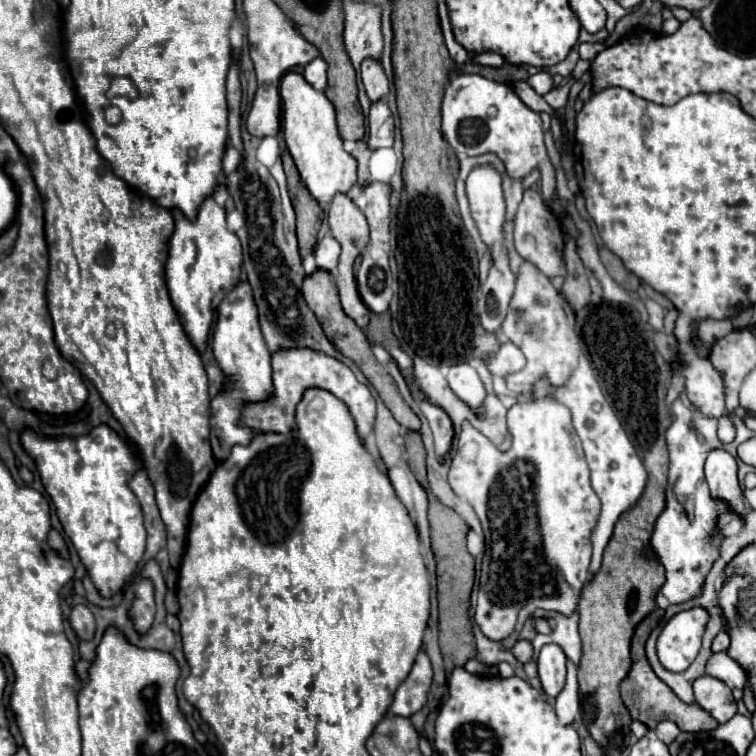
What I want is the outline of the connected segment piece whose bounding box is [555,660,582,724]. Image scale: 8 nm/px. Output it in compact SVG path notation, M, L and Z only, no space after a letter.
M569 660L567 662L567 684L557 696L555 710L561 724L571 724L575 718L580 718L579 712L579 688L577 688L577 666Z

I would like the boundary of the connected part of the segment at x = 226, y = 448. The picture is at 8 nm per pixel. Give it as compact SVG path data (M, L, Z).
M239 282L223 298L217 310L217 324L213 330L213 354L227 378L227 386L211 400L211 448L219 462L227 460L235 444L249 444L253 438L251 428L239 428L239 414L245 402L265 400L271 390L271 352L263 342L259 330L259 314L255 310L255 300L251 294L251 284Z

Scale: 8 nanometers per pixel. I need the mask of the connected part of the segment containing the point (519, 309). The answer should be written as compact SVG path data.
M523 262L517 274L517 288L511 298L509 314L501 326L503 336L515 342L527 358L527 366L507 376L507 388L515 394L529 394L539 376L547 376L553 386L563 386L577 366L579 344L575 334L575 316L565 308L565 298L553 288L551 280L543 276L531 262Z

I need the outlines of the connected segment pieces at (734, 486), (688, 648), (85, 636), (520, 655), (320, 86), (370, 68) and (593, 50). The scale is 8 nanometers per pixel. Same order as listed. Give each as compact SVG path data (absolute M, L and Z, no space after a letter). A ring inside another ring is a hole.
M713 450L705 462L705 478L711 488L711 496L727 504L727 508L745 518L745 496L737 482L737 462L725 450Z
M703 608L679 612L665 624L657 640L657 654L667 670L683 672L693 662L701 648L705 624L707 612Z
M83 604L75 606L69 620L71 620L71 626L73 626L73 630L77 632L77 636L81 640L91 640L93 638L95 620L93 620L93 614L91 614L91 610L87 606L83 606Z
M519 640L519 642L511 648L511 652L513 652L515 658L517 658L519 662L523 662L523 664L533 658L533 646L531 646L529 640Z
M319 56L315 60L311 60L307 66L305 66L305 72L303 72L305 80L315 88L315 90L325 90L327 86L327 62Z
M367 58L367 62L363 62L363 66L361 66L361 80L365 84L365 90L371 98L371 102L387 96L389 82L387 82L381 62L371 62L371 58Z
M579 44L581 60L593 60L601 50L603 50L601 44Z

